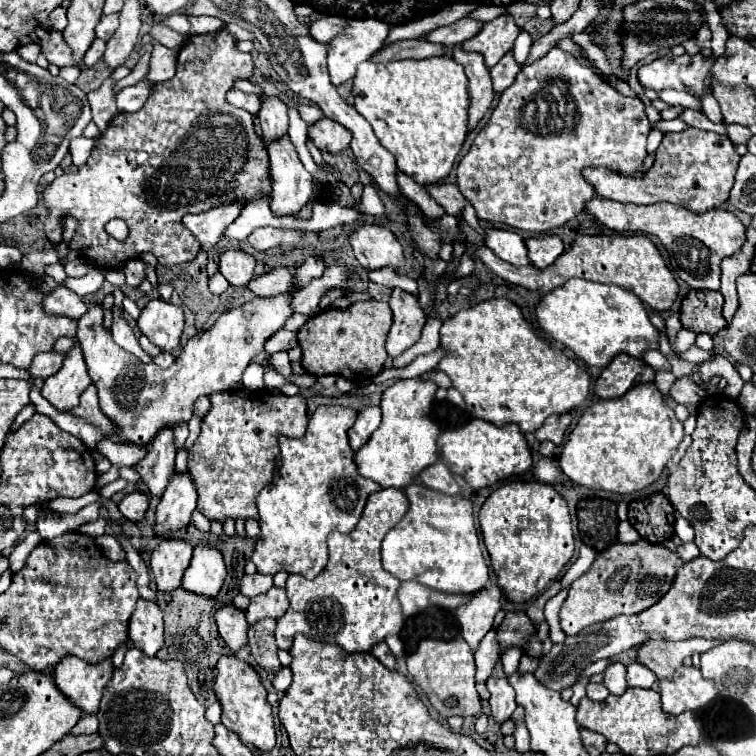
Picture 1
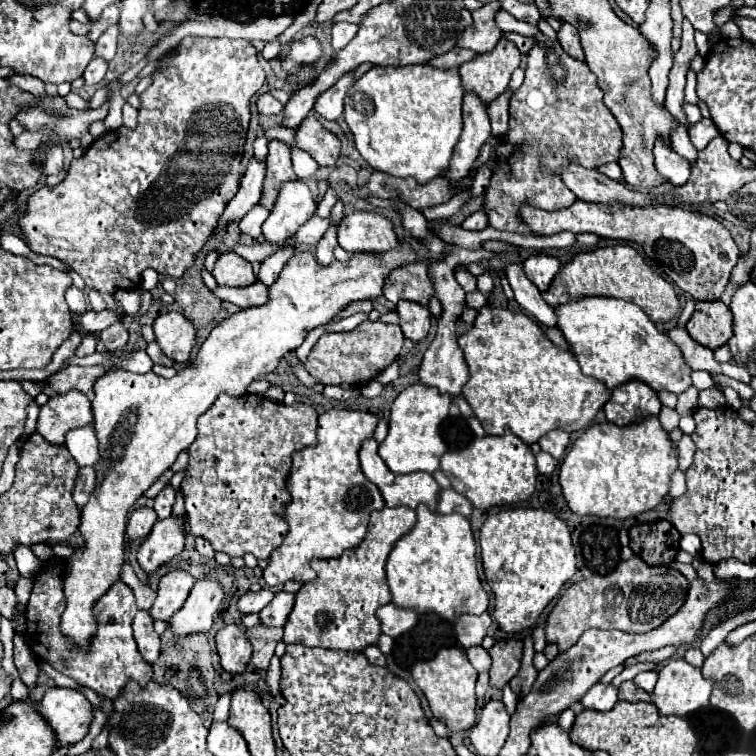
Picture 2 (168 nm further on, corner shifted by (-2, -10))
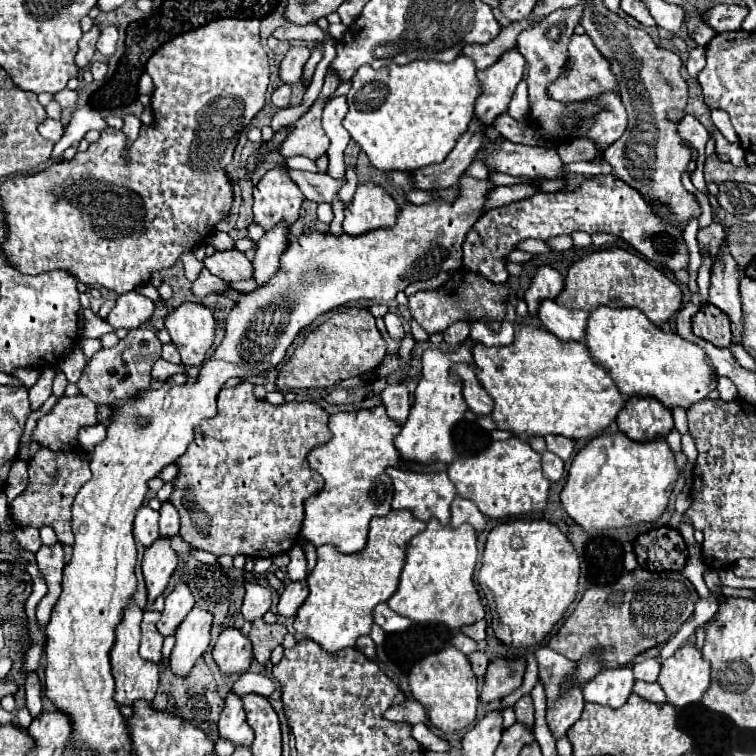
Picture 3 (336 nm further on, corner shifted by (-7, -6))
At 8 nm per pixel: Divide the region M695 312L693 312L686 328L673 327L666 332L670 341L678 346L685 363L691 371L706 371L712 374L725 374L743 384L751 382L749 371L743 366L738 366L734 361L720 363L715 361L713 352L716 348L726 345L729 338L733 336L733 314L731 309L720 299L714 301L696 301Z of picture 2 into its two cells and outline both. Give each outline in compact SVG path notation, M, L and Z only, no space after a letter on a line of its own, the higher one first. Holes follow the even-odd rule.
M720 299L696 301L695 312L687 322L687 333L702 346L716 350L733 336L733 314Z
M673 327L673 329L666 332L666 335L670 341L674 342L674 345L678 346L686 365L691 368L691 371L725 374L739 380L739 382L743 382L743 384L751 382L752 378L746 368L738 366L734 361L725 363L715 361L714 351L690 338L685 327Z

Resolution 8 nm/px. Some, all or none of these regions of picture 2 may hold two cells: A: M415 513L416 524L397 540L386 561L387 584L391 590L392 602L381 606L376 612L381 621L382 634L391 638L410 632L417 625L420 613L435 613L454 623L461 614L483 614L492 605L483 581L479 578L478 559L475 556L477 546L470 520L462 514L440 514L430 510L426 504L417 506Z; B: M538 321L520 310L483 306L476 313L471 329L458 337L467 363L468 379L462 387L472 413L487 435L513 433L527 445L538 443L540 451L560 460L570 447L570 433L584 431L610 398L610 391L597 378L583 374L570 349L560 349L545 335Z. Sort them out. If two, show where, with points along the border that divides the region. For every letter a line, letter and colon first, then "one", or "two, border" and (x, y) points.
A: two, border (392, 600), (397, 605), (414, 608), (419, 613)
B: two, border (569, 433), (564, 429), (549, 429), (538, 442)

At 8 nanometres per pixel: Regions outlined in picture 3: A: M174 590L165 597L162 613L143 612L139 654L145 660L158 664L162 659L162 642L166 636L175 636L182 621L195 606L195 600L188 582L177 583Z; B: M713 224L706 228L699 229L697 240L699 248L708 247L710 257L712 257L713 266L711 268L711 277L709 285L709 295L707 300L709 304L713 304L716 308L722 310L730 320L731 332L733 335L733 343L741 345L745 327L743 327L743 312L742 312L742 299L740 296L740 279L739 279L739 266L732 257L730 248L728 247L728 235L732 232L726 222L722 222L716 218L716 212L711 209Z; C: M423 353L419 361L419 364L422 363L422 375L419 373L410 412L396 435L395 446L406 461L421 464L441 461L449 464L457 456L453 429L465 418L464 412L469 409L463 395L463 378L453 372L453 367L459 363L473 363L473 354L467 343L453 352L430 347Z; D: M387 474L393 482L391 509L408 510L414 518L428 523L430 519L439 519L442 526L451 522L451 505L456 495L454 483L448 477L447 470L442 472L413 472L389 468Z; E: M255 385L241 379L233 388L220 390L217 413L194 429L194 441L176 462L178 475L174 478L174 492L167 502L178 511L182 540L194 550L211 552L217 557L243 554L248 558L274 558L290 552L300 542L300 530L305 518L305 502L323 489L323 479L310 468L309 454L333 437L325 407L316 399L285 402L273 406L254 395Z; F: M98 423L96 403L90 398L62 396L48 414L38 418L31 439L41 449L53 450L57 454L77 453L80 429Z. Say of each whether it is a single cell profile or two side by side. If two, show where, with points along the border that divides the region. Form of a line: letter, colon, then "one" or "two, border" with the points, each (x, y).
A: two, border (161, 613), (156, 622), (156, 629), (163, 637)
B: two, border (713, 222), (715, 221), (721, 226), (723, 234), (721, 248), (716, 254), (714, 261)
C: one
D: one
E: one
F: one

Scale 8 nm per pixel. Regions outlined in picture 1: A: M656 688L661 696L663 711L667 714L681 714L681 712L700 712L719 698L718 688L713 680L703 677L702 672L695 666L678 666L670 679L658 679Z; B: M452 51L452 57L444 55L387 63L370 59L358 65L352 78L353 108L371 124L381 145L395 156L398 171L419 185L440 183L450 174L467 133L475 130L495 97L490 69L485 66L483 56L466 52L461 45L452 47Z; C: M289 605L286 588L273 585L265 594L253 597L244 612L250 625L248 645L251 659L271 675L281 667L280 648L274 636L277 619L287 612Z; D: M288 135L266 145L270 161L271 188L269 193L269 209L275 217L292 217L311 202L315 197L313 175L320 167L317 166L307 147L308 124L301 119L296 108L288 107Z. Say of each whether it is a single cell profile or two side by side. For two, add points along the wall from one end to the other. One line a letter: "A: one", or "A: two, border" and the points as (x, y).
A: one
B: two, border (451, 57), (463, 68), (466, 76), (469, 97), (466, 108), (468, 131)
C: two, border (276, 619), (268, 616), (262, 617), (249, 624)
D: two, border (288, 135), (300, 162), (312, 175)

